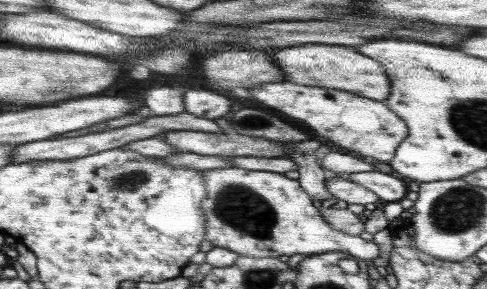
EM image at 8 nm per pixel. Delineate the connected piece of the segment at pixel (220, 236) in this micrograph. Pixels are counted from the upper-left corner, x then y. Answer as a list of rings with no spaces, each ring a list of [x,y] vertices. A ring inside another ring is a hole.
[[[214,168],[202,171],[206,198],[200,202],[202,212],[206,217],[206,232],[204,240],[209,240],[214,246],[228,248],[241,256],[253,258],[278,258],[295,254],[317,255],[323,252],[342,251],[362,260],[372,261],[379,258],[380,246],[374,243],[372,237],[351,235],[332,228],[320,214],[320,209],[314,206],[314,201],[306,194],[296,179],[290,179],[278,172],[264,170],[253,171],[238,168]]]

